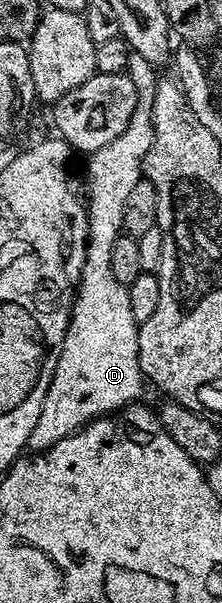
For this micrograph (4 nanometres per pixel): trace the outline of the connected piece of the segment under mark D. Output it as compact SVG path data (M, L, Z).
M130 52L127 75L131 82L135 82L137 91L135 114L131 114L131 122L127 122L127 130L123 130L119 138L88 157L89 169L83 180L87 185L89 253L85 255L81 281L77 283L77 294L73 297L73 310L63 338L61 357L59 362L55 362L51 386L47 390L47 398L43 398L43 410L39 410L39 422L35 422L35 430L31 430L28 447L33 450L49 448L92 420L118 412L120 408L142 399L139 326L135 322L135 314L131 314L129 289L117 281L111 270L111 246L115 246L123 232L123 202L127 202L127 194L131 194L135 182L143 179L143 165L151 139L155 86L159 79L157 72L158 69L147 62L147 58Z

